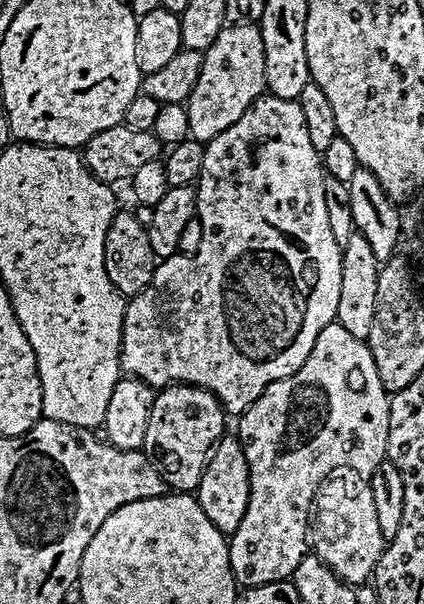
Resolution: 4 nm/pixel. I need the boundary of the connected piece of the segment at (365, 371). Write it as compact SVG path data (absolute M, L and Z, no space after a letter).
M335 321L318 332L318 340L314 340L314 348L310 348L310 356L306 356L298 372L267 386L262 396L239 415L238 437L246 452L250 500L242 524L228 538L228 559L237 587L291 579L294 568L298 568L310 550L310 507L320 493L320 485L343 470L371 475L385 461L390 432L389 401L389 391L378 380L378 368L374 368L374 356L370 356L367 341L350 336Z

